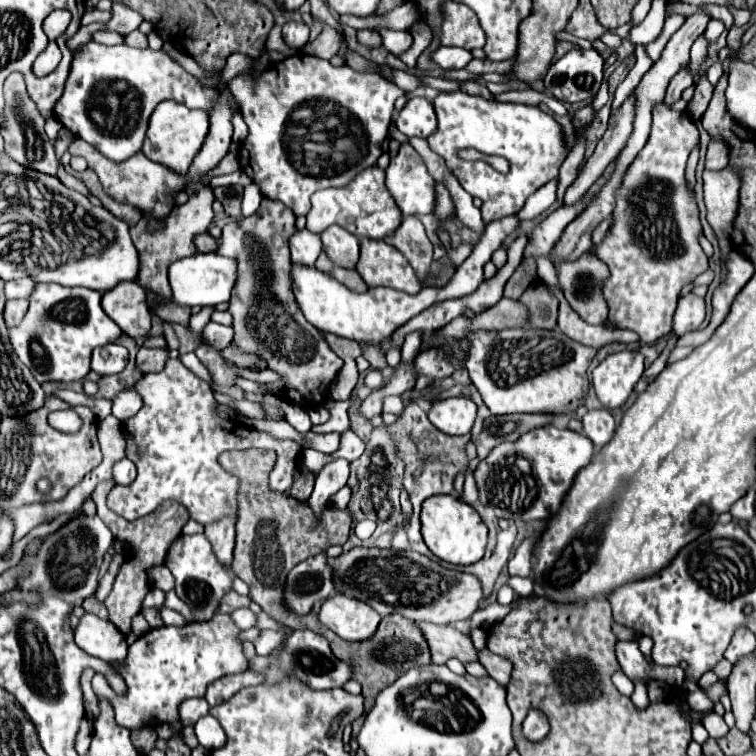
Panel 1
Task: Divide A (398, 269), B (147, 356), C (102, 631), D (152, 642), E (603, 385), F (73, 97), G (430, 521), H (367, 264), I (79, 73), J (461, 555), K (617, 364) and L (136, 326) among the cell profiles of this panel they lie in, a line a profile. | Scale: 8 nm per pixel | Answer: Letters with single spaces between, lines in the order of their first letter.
A H
B
C
D
E K
F I
G J
L

